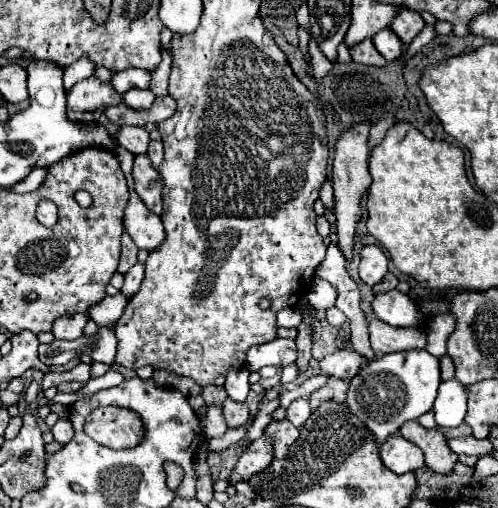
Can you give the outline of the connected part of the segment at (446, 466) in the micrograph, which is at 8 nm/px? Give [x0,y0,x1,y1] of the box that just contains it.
[400,422,458,476]

